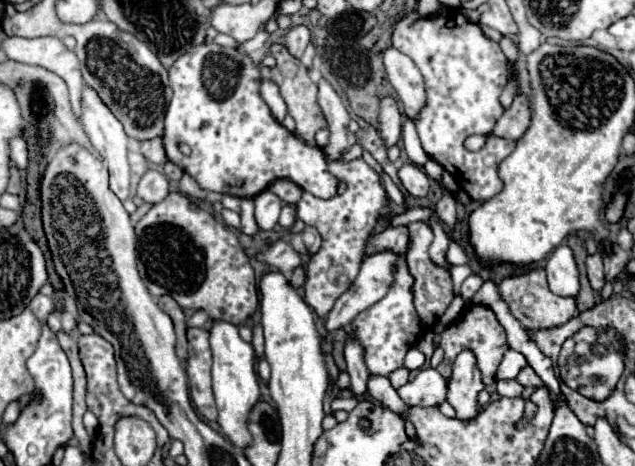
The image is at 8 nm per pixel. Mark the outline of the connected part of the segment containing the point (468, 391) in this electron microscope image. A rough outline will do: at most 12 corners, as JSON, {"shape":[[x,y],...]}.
{"shape":[[462,351],[452,367],[448,403],[458,419],[478,413],[484,389],[476,355]]}

